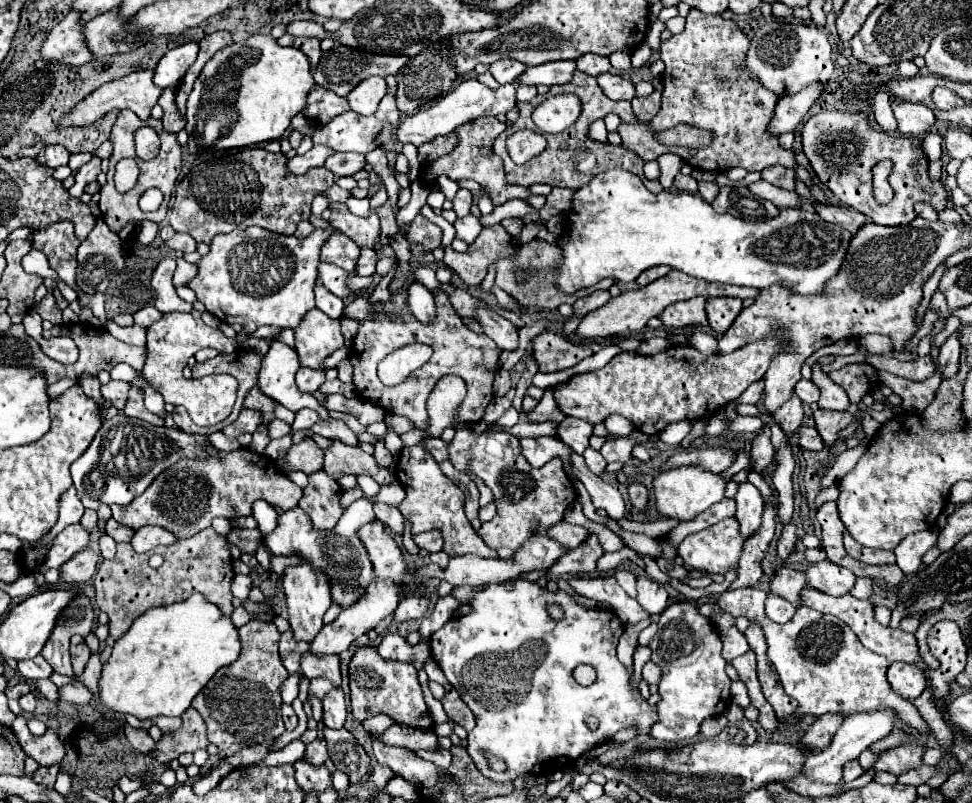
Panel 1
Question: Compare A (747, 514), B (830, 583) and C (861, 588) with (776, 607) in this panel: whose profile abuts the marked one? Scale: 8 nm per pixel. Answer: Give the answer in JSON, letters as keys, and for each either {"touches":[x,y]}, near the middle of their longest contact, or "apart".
{"A":"apart","B":"apart","C":"apart"}

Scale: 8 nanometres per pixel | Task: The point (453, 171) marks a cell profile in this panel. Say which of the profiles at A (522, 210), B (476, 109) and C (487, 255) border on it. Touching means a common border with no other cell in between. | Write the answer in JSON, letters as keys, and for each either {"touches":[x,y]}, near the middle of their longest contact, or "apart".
{"A":{"touches":[510,199]},"B":{"touches":[475,119]},"C":"apart"}

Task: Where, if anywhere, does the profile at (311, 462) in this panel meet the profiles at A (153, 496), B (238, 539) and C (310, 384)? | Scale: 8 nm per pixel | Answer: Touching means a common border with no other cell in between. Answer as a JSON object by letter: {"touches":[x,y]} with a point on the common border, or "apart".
{"A":{"touches":[281,468]},"B":"apart","C":"apart"}

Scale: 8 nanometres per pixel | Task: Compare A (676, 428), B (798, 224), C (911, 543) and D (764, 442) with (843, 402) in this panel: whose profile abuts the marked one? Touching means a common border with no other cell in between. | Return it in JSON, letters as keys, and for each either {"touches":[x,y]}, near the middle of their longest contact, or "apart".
{"A":"apart","B":"apart","C":"apart","D":"apart"}

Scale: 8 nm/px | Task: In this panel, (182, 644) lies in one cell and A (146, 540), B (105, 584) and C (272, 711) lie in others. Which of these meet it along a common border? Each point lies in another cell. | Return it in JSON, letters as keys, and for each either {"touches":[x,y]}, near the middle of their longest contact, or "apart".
{"A":"apart","B":{"touches":[173,603]},"C":{"touches":[220,668]}}

